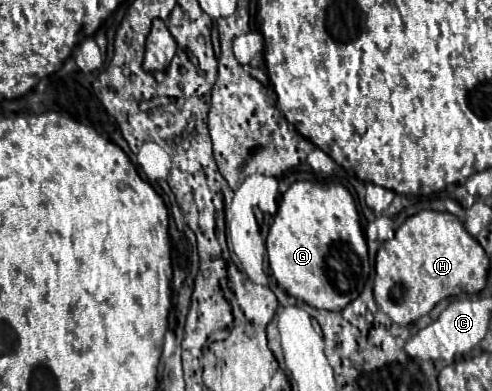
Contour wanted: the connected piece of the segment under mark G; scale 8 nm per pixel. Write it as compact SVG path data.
M302 180L294 182L286 194L282 194L278 212L270 226L266 238L268 250L268 266L278 280L278 284L296 300L306 302L314 308L324 310L342 310L346 308L364 288L370 276L370 262L368 262L368 248L364 240L364 232L358 218L358 208L354 204L352 194L342 184L326 184L318 186L314 182Z

